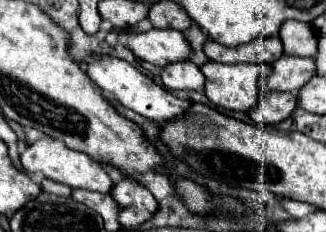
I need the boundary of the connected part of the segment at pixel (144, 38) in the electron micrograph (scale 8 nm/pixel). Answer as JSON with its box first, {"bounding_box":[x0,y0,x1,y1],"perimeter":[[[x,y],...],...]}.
{"bounding_box":[124,28,192,66],"perimeter":[[[152,28],[148,32],[130,34],[128,42],[124,46],[128,50],[132,50],[136,58],[152,62],[156,66],[166,66],[172,62],[188,60],[190,52],[192,52],[192,48],[186,42],[182,32],[158,30],[158,28]]]}

